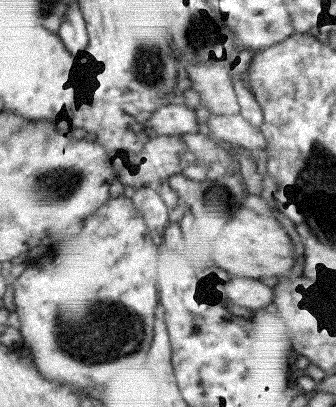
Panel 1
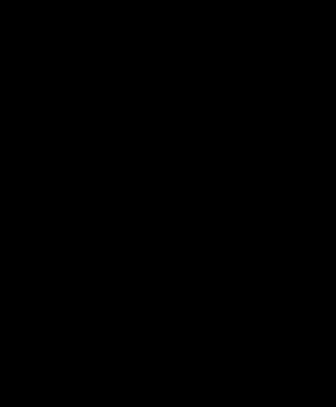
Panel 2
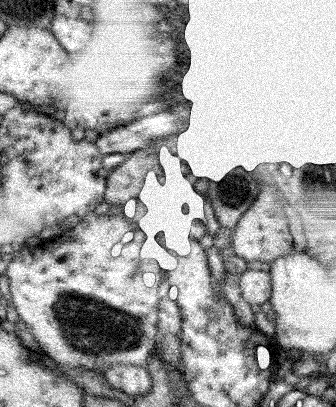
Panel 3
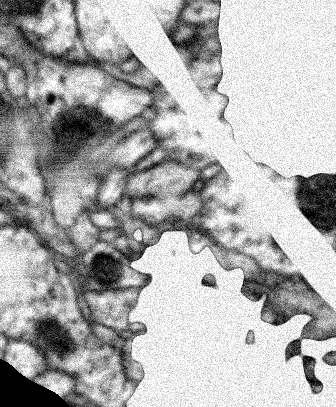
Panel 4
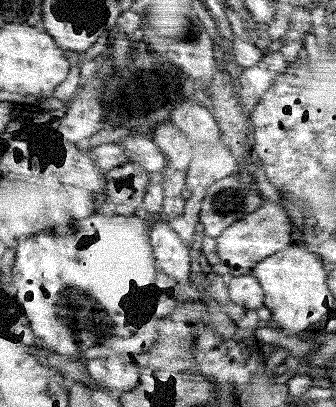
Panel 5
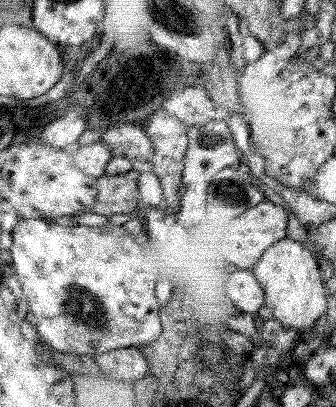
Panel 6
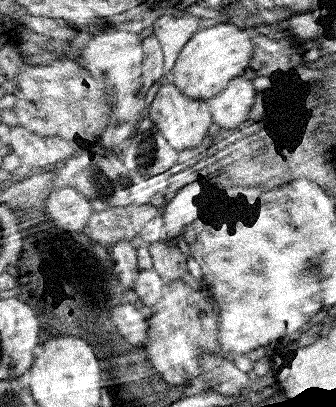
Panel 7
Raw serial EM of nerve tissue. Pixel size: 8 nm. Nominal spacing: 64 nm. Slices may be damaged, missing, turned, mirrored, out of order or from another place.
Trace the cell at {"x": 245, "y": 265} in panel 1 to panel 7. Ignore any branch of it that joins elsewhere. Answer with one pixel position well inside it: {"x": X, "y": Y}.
{"x": 183, "y": 124}

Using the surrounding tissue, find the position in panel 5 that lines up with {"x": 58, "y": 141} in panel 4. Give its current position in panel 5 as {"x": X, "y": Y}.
{"x": 152, "y": 82}

